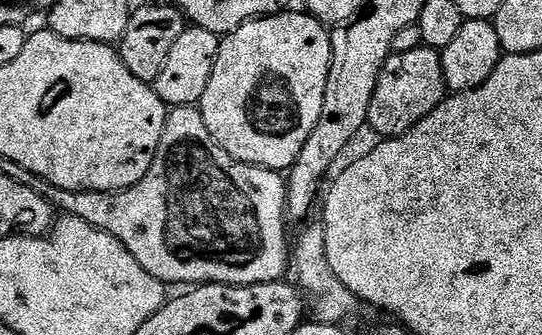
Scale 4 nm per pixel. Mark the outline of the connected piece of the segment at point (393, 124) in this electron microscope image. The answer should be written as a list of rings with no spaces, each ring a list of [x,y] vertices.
[[[421,44],[409,50],[396,50],[392,53],[386,60],[378,84],[374,88],[374,96],[368,109],[367,125],[373,126],[380,136],[398,136],[404,131],[412,129],[431,110],[435,110],[446,97],[444,64],[441,55],[441,51],[437,47],[427,44]]]

